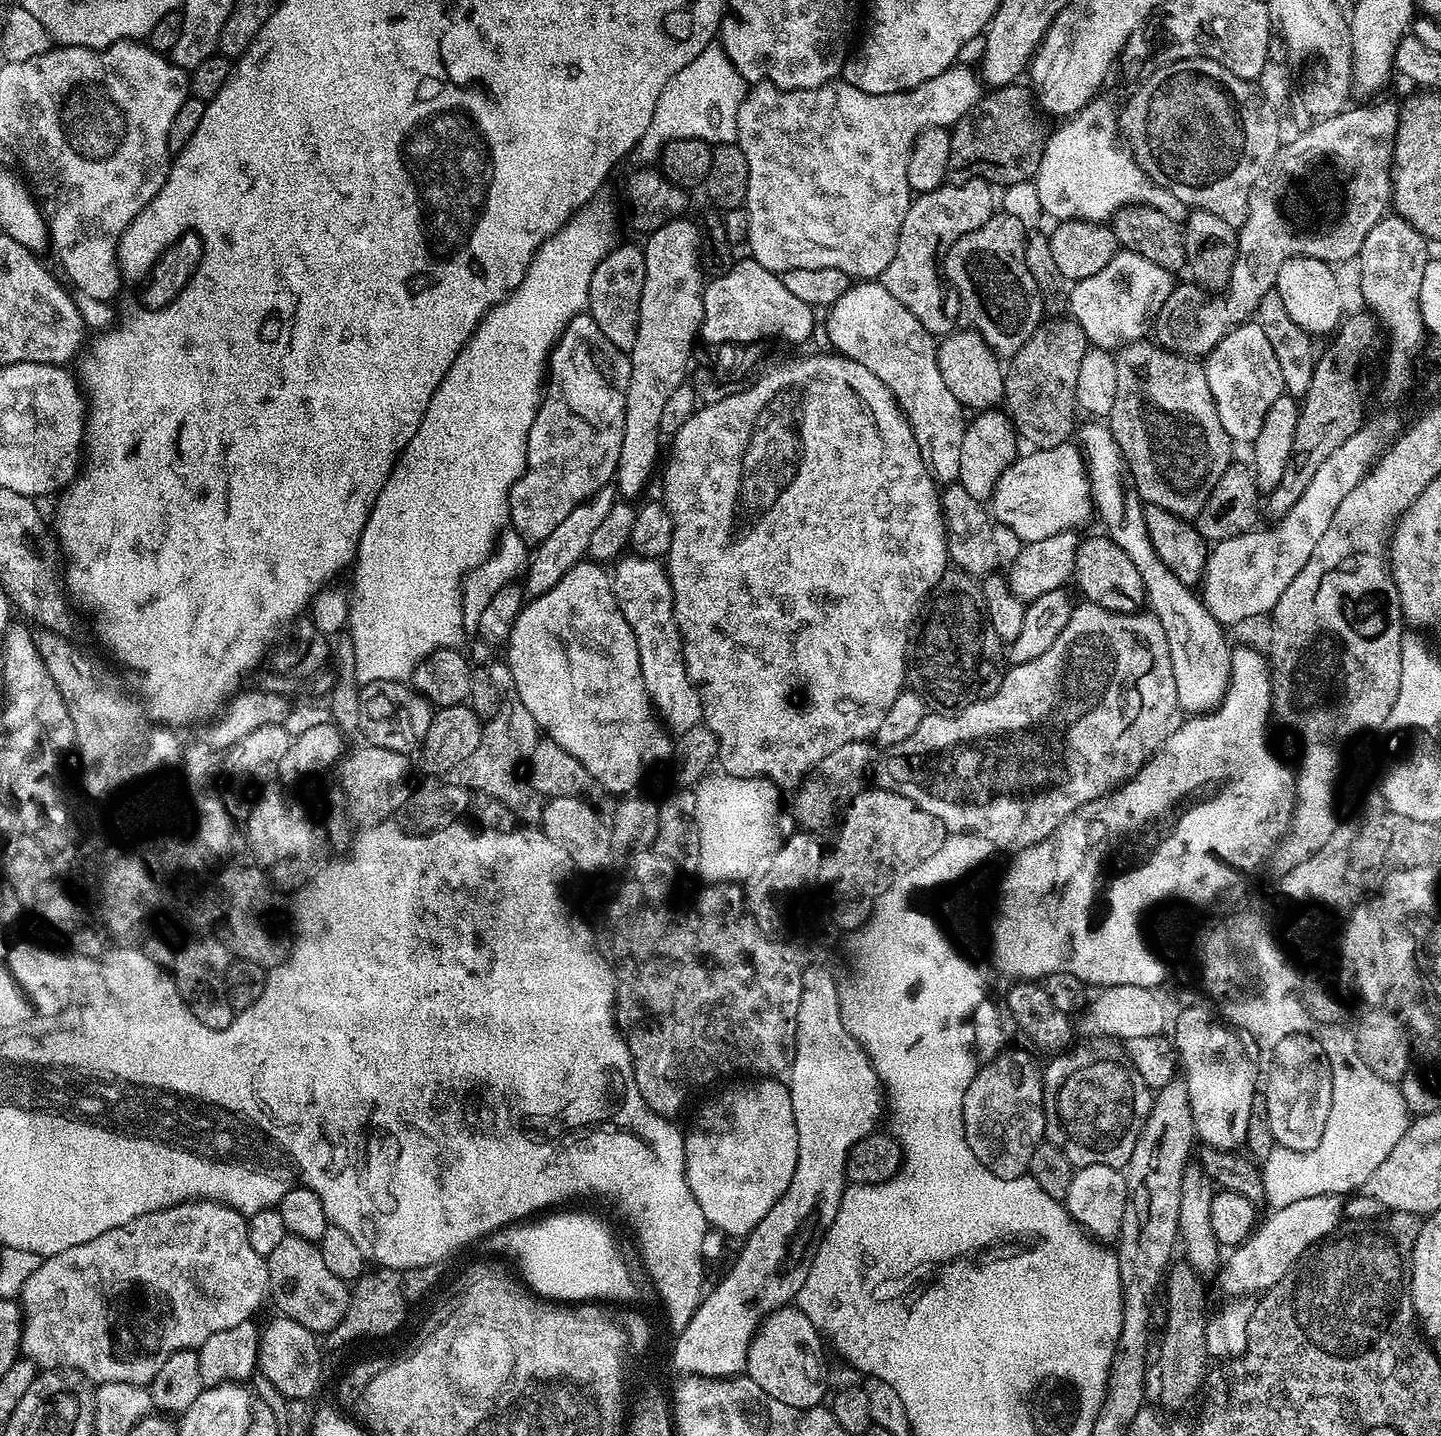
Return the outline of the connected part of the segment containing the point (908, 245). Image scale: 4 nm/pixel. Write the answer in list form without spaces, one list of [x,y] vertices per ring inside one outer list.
[[[968,180],[964,184],[948,182],[929,192],[919,193],[906,210],[902,230],[896,239],[894,258],[890,258],[890,264],[878,278],[879,285],[914,316],[925,333],[932,335],[933,332],[936,338],[951,333],[954,328],[953,301],[942,279],[942,257],[955,240],[962,238],[962,234],[978,230],[978,226],[994,215],[992,192],[993,185],[985,180]]]

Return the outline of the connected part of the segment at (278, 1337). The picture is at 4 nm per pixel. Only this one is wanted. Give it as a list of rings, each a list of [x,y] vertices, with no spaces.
[[[279,1314],[273,1315],[273,1320],[268,1325],[263,1325],[260,1334],[260,1349],[256,1358],[256,1366],[259,1375],[264,1375],[282,1395],[288,1396],[289,1401],[302,1400],[307,1401],[308,1396],[315,1394],[316,1390],[321,1387],[321,1369],[322,1355],[321,1345],[318,1343],[317,1337],[310,1330],[306,1330],[306,1326],[302,1326],[298,1322],[294,1322],[290,1318]]]

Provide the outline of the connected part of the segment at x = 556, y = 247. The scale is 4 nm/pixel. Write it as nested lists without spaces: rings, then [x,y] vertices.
[[[599,202],[589,203],[587,206],[580,209],[576,215],[571,216],[568,221],[562,225],[561,228],[557,230],[554,235],[547,242],[540,247],[538,251],[534,254],[534,258],[530,262],[528,267],[528,272],[522,278],[520,285],[513,290],[512,295],[508,296],[501,302],[501,304],[496,304],[493,306],[489,312],[484,315],[484,320],[476,328],[476,332],[468,339],[468,344],[463,348],[463,350],[458,354],[458,358],[453,360],[450,370],[444,375],[444,381],[438,386],[438,390],[434,394],[434,398],[430,400],[430,406],[426,410],[426,414],[422,418],[422,422],[418,426],[418,430],[414,434],[414,438],[410,438],[410,442],[405,446],[403,452],[396,459],[396,464],[392,468],[392,472],[386,478],[386,486],[378,494],[378,498],[374,502],[372,507],[372,513],[370,518],[366,522],[366,526],[362,530],[362,538],[358,542],[358,550],[356,551],[356,558],[354,561],[354,569],[356,568],[356,596],[355,599],[351,601],[350,607],[348,609],[348,623],[346,628],[352,633],[354,640],[354,651],[355,651],[355,661],[357,663],[356,668],[356,679],[360,682],[371,682],[373,680],[379,680],[380,682],[390,682],[391,680],[402,680],[407,681],[413,670],[418,667],[418,665],[423,662],[433,652],[439,648],[455,648],[459,649],[461,647],[460,643],[464,640],[464,635],[466,635],[466,629],[464,626],[464,615],[462,614],[462,585],[464,583],[464,578],[467,576],[471,568],[477,568],[482,562],[486,562],[486,558],[492,553],[493,548],[496,546],[497,540],[500,538],[502,529],[509,523],[508,518],[508,492],[514,486],[514,482],[518,482],[518,478],[524,472],[524,467],[526,466],[526,446],[528,445],[528,435],[530,434],[530,426],[534,426],[534,418],[536,417],[536,411],[540,405],[540,397],[542,395],[542,385],[546,380],[546,369],[548,367],[548,355],[552,353],[552,347],[556,345],[557,338],[564,333],[566,326],[571,322],[573,318],[581,315],[588,307],[588,295],[590,294],[590,278],[594,278],[594,270],[598,266],[598,262],[602,262],[602,258],[606,258],[606,254],[611,252],[614,245],[617,243],[618,237],[612,230],[608,230],[606,224],[606,216],[608,214],[607,210],[603,208]]]

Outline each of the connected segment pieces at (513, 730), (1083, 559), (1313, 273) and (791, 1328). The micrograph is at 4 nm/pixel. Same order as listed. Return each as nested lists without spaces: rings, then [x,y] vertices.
[[[515,694],[505,695],[496,713],[483,725],[481,744],[474,754],[471,754],[455,769],[455,783],[461,784],[473,794],[481,792],[498,798],[505,806],[510,806],[510,810],[514,810],[517,821],[524,823],[525,820],[528,823],[525,825],[528,826],[539,825],[546,800],[532,789],[527,779],[520,777],[519,780],[516,775],[519,772],[521,775],[522,765],[529,759],[532,749],[541,736],[542,733],[536,727],[530,710],[522,706],[522,702]]]
[[[1084,536],[1076,547],[1075,556],[1071,560],[1071,579],[1076,580],[1076,588],[1084,595],[1087,603],[1097,608],[1105,608],[1108,612],[1132,614],[1137,610],[1136,603],[1145,599],[1142,578],[1134,563],[1127,557],[1119,543],[1106,540],[1102,536]]]
[[[1291,256],[1283,260],[1281,264],[1276,265],[1274,291],[1279,294],[1282,306],[1293,323],[1297,324],[1303,332],[1309,333],[1313,337],[1324,336],[1327,332],[1329,334],[1335,333],[1342,320],[1342,313],[1340,314],[1340,288],[1336,285],[1335,274],[1331,271],[1335,272],[1327,260],[1319,260],[1309,256]]]
[[[799,1307],[779,1308],[777,1312],[771,1312],[770,1315],[765,1316],[760,1327],[756,1329],[756,1334],[748,1347],[746,1374],[751,1380],[758,1382],[758,1386],[762,1386],[762,1390],[766,1390],[770,1398],[778,1398],[778,1402],[786,1402],[786,1406],[817,1407],[824,1396],[824,1356],[820,1353],[820,1344],[822,1345],[820,1333]]]

